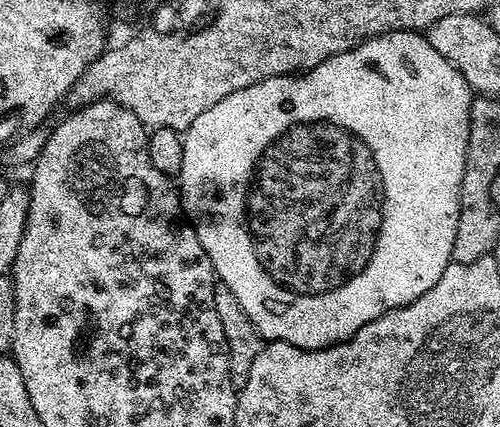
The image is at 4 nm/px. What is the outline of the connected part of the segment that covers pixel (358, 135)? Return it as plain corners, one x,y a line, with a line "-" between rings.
388,30
384,34
359,42
357,46
346,52
338,52
338,56
330,56
330,60
322,60
322,64
318,64
313,70
306,70
297,75
270,76
270,80
258,80
258,84
250,84
250,88
238,88
238,92
230,92
230,96
226,96
226,100
218,100
218,104
214,104
214,108
206,108
206,112
202,112
202,116
198,116
198,120
194,120
194,124
190,124
190,128
183,131
184,151
182,152
182,168
178,175
180,205
187,221
191,222
192,227
196,229
198,240
202,240
202,248
206,248
206,256
210,256
210,264
218,281
226,284
226,288
230,288
230,292
234,292
238,304
242,304
246,316
250,316
261,339
268,342
294,344
303,350
320,350
323,346
334,346
338,342
348,341
362,327
370,324
370,320
378,320
378,316
418,300
418,296
430,292
430,288
434,288
434,284
438,284
438,280
442,280
442,272
446,272
449,262
452,261
454,236
458,232
460,189
466,168
468,129
472,127
470,108
473,101
474,91
462,76
462,72
458,72
458,68
454,68
454,64
450,64
450,60
446,60
446,56
442,56
442,52
438,52
438,48
434,48
434,44
430,44
427,36
418,30

